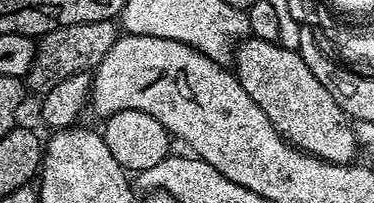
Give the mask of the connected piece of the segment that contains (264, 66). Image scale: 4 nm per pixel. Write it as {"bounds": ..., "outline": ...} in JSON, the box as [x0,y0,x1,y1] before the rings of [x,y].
{"bounds":[233,38,357,164],"outline":[[[247,38],[234,49],[233,71],[241,86],[245,86],[245,94],[261,106],[269,122],[288,144],[331,164],[349,164],[356,159],[357,143],[351,117],[333,102],[333,94],[317,82],[313,70],[305,66],[298,51],[285,49],[273,40]]]}

